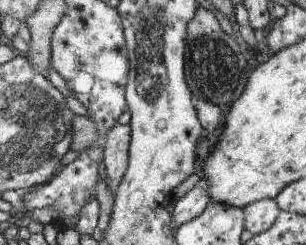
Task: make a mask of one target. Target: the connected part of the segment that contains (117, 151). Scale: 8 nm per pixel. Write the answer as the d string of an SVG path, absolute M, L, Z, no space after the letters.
M130 123L112 126L106 132L104 148L106 183L115 195L128 167L128 148L130 145Z

